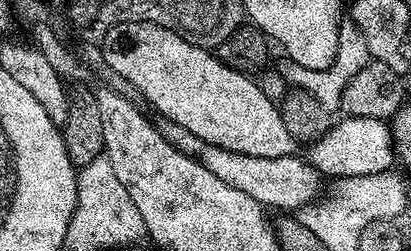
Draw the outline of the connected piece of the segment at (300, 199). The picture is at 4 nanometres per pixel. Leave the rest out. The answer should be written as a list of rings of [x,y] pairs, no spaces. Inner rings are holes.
[[[162,120],[160,127],[163,138],[172,146],[176,146],[176,150],[193,156],[205,168],[212,170],[212,174],[216,174],[220,182],[228,182],[228,186],[248,194],[248,198],[256,198],[256,202],[267,210],[273,210],[273,208],[301,210],[319,199],[323,191],[321,190],[324,183],[323,177],[310,165],[309,159],[302,157],[301,160],[301,155],[256,158],[255,155],[236,154],[232,150],[224,150],[224,146],[209,144],[198,138],[196,134],[192,134],[192,130],[184,130],[184,126],[171,120]]]

